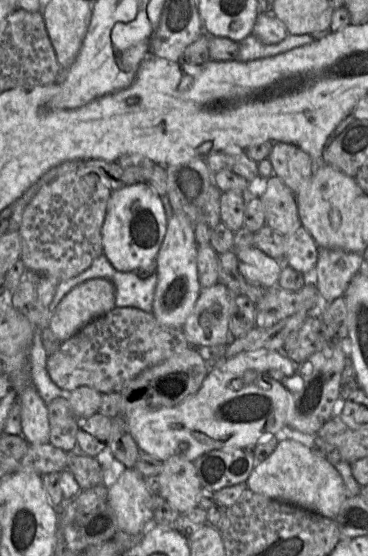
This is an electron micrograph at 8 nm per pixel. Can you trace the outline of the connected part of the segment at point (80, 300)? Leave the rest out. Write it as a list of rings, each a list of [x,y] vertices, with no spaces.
[[[105,278],[87,280],[68,292],[49,319],[48,327],[64,342],[93,319],[115,306],[115,288]]]

